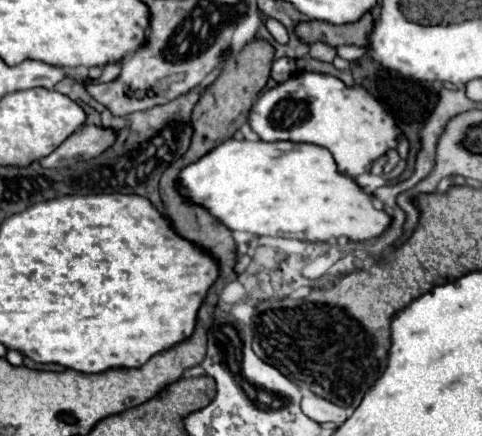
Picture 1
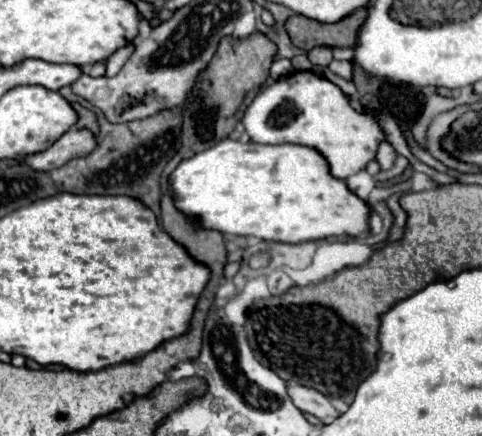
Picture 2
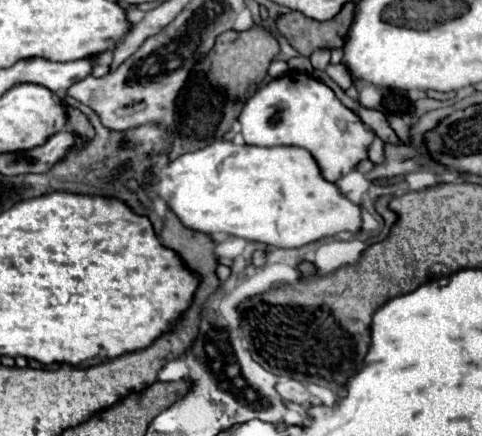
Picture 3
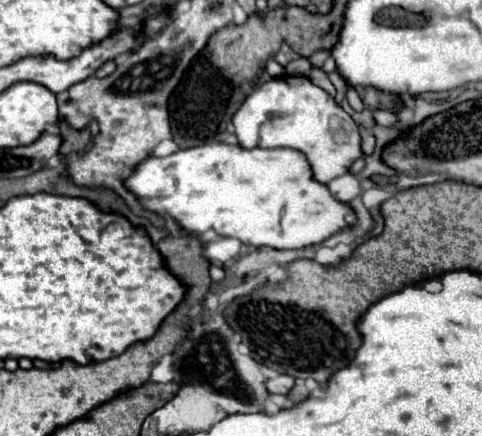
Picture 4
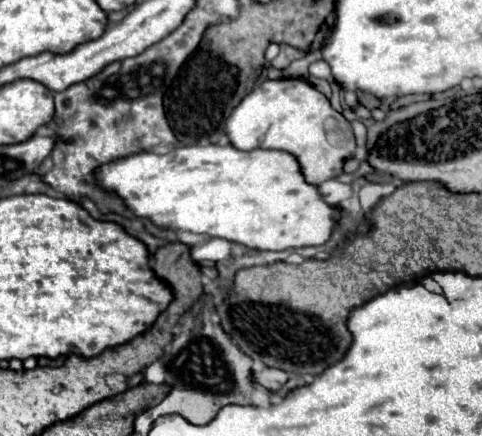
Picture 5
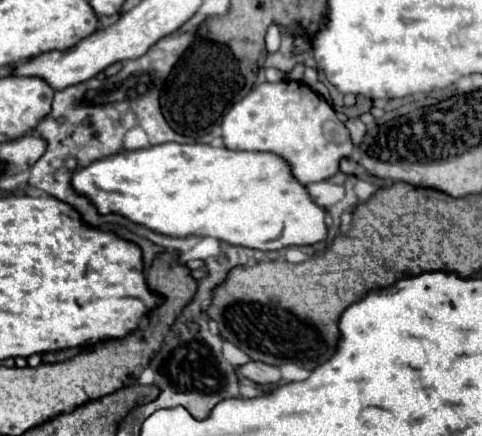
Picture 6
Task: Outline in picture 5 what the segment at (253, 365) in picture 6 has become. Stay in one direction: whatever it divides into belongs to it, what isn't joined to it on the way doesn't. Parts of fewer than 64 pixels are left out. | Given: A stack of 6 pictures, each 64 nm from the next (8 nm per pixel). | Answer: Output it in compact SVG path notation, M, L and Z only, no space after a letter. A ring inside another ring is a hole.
M266 368L262 372L254 372L254 380L272 392L278 392L288 382L288 374L276 368Z

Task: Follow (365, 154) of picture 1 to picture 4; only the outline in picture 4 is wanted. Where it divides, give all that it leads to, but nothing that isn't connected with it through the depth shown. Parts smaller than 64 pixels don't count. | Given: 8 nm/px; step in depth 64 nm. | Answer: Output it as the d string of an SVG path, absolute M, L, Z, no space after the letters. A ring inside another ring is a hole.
M280 76L280 78L272 78L272 80L264 82L242 102L240 110L232 118L232 124L236 126L236 136L238 136L242 148L286 146L286 148L296 148L296 150L304 152L312 166L314 180L318 180L322 184L328 184L330 180L344 176L348 172L348 168L352 166L352 162L362 156L362 136L360 136L358 124L352 120L350 114L346 114L342 110L342 106L336 104L336 100L326 90L316 86L306 76Z

